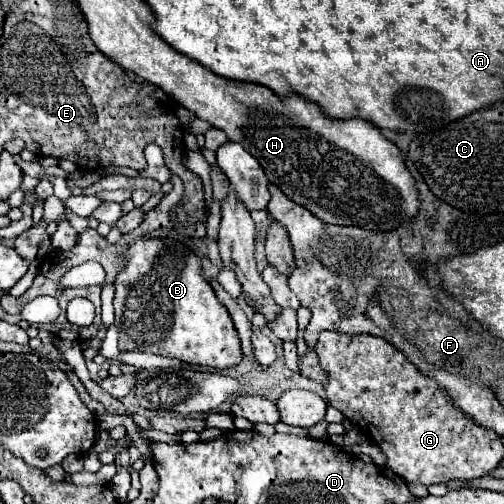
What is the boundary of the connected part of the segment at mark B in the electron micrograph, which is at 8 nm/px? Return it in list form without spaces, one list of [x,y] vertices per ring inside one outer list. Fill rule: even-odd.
[[[137,238],[121,256],[125,266],[115,278],[113,298],[121,352],[151,352],[219,370],[243,360],[231,316],[205,280],[201,260],[193,250],[179,240]]]

